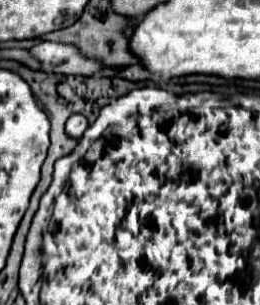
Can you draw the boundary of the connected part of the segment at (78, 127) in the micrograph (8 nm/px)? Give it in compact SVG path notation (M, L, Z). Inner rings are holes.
M71 115L69 119L67 119L67 125L65 125L65 133L69 135L69 137L73 137L73 139L81 139L81 135L85 133L85 129L87 129L87 119L83 117L83 115Z

